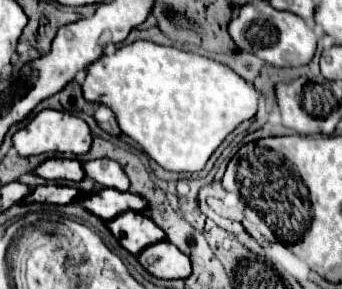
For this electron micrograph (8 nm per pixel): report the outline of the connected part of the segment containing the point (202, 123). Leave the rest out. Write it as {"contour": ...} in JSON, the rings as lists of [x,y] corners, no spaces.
{"contour":[[[147,40],[123,46],[87,70],[83,96],[109,106],[119,128],[171,172],[203,170],[227,134],[257,114],[261,96],[255,86],[223,62]]]}

